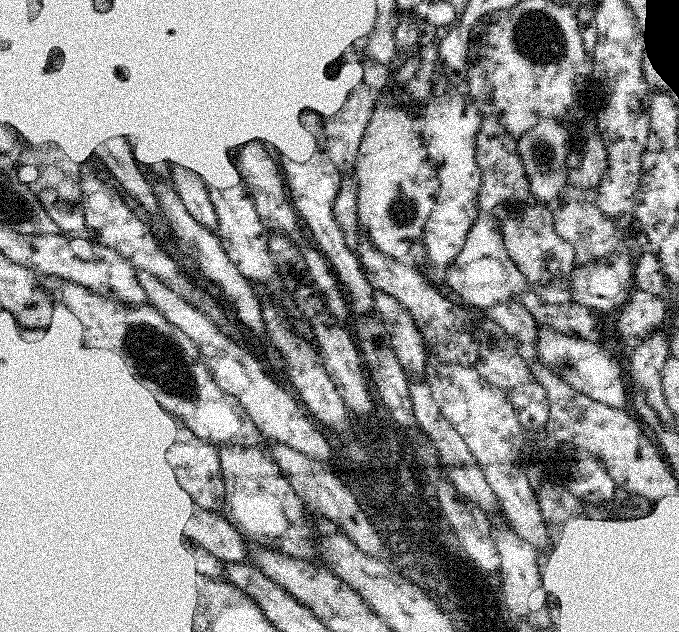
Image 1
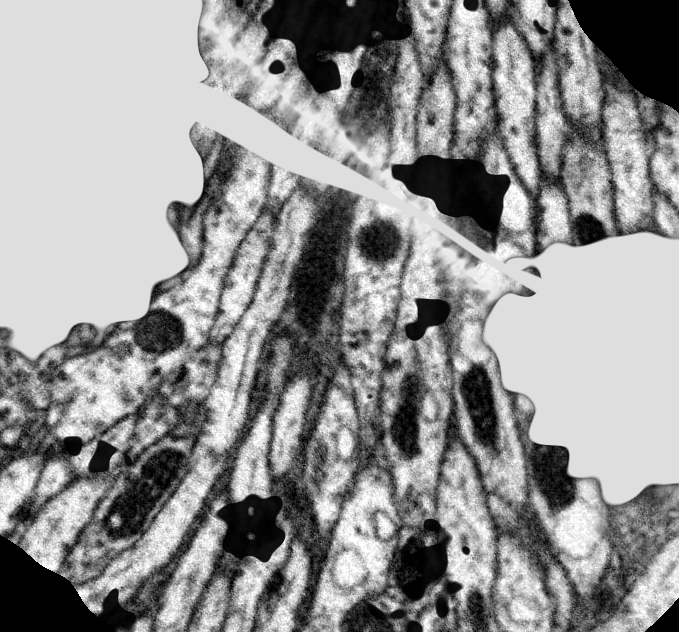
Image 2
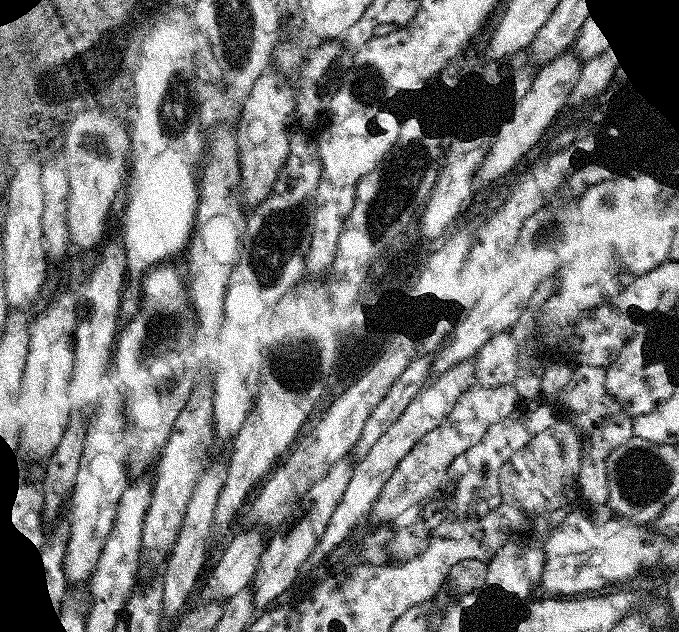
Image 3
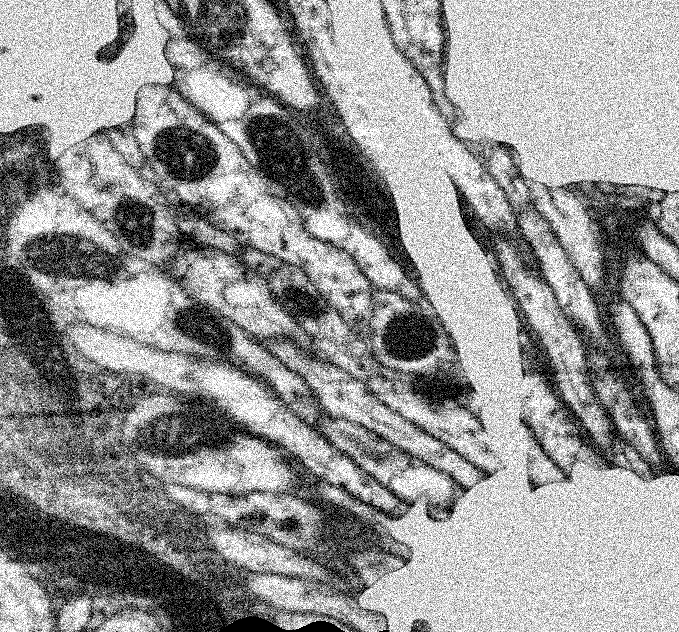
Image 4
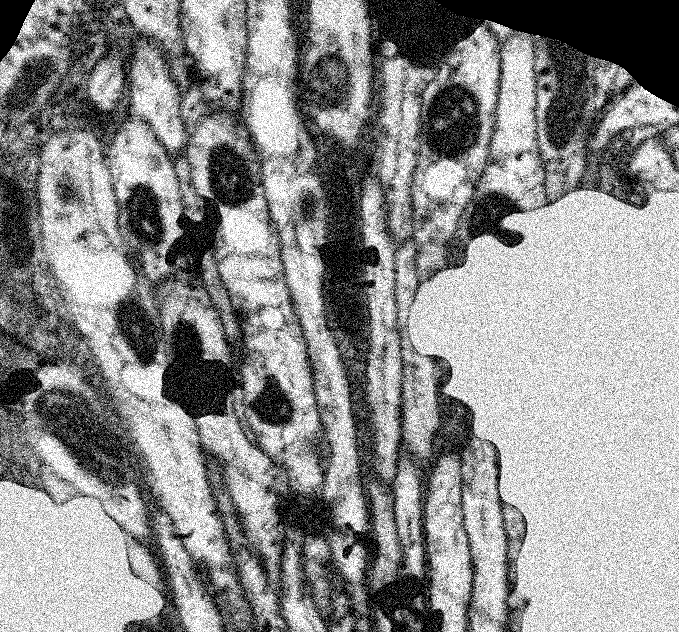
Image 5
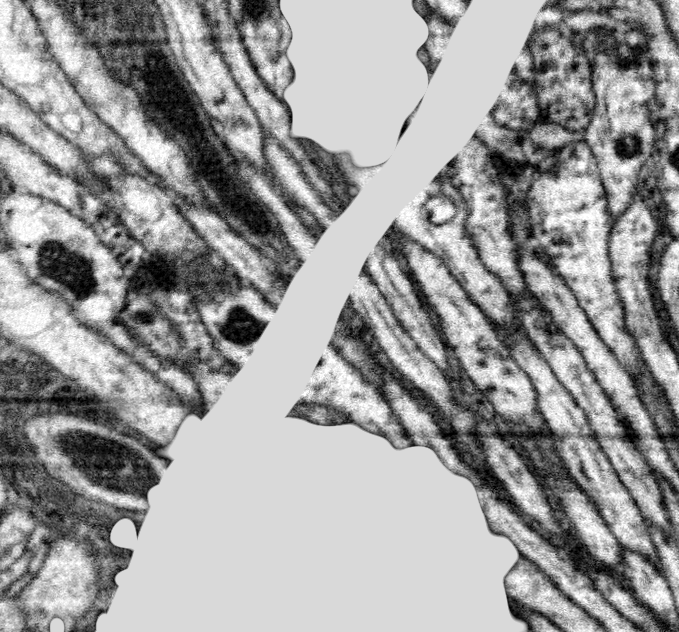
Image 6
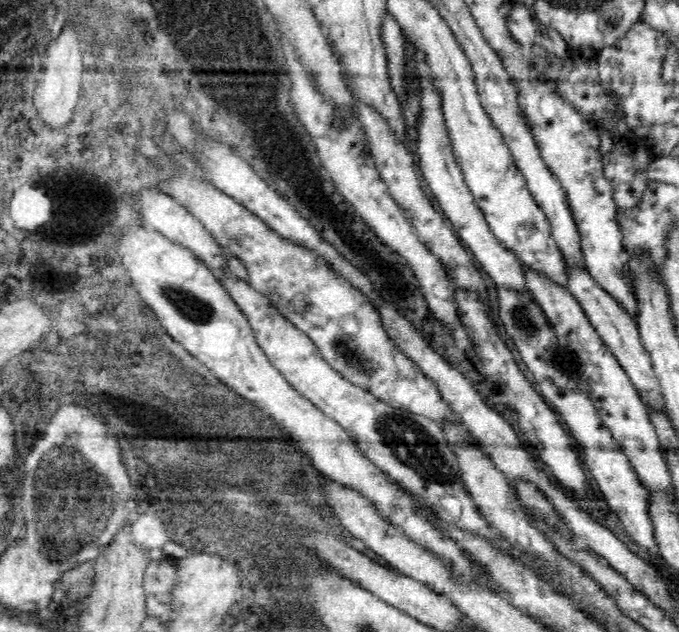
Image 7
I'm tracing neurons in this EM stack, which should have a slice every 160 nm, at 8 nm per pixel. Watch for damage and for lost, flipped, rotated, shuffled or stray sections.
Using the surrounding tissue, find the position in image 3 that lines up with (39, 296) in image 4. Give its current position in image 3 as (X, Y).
(189, 6)

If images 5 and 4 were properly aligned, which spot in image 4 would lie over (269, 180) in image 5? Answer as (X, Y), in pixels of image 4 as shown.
(227, 132)

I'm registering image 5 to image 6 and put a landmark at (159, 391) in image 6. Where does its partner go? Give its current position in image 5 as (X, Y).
(175, 418)

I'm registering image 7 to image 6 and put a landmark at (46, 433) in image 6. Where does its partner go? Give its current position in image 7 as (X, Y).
(176, 474)

